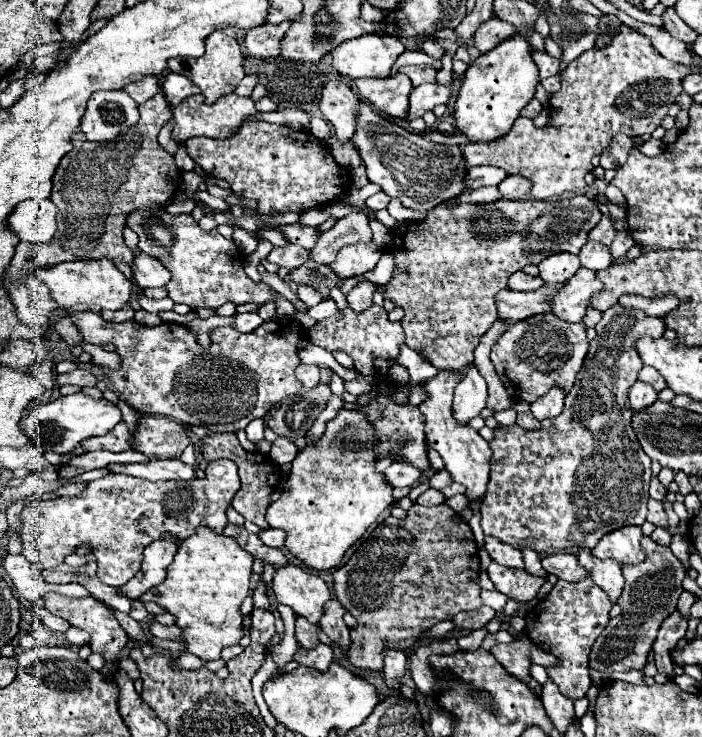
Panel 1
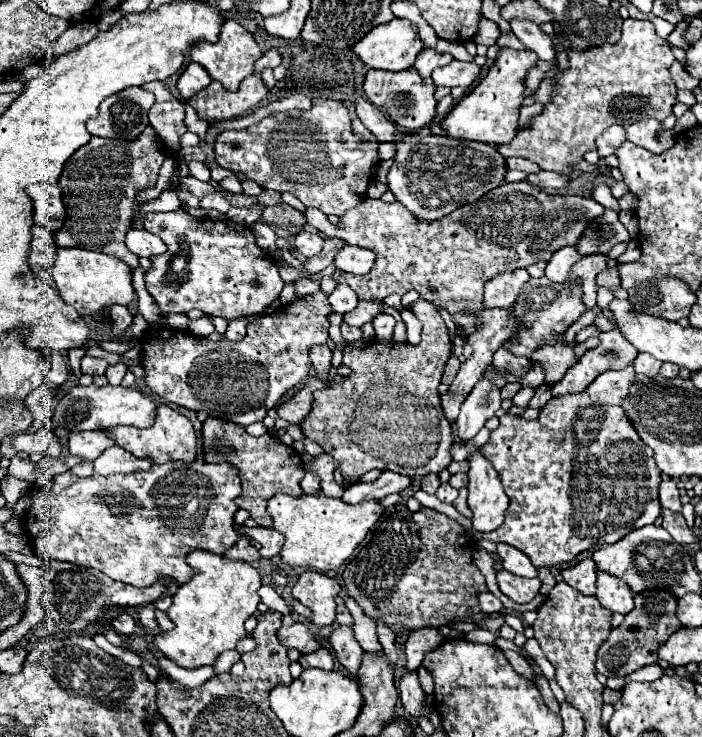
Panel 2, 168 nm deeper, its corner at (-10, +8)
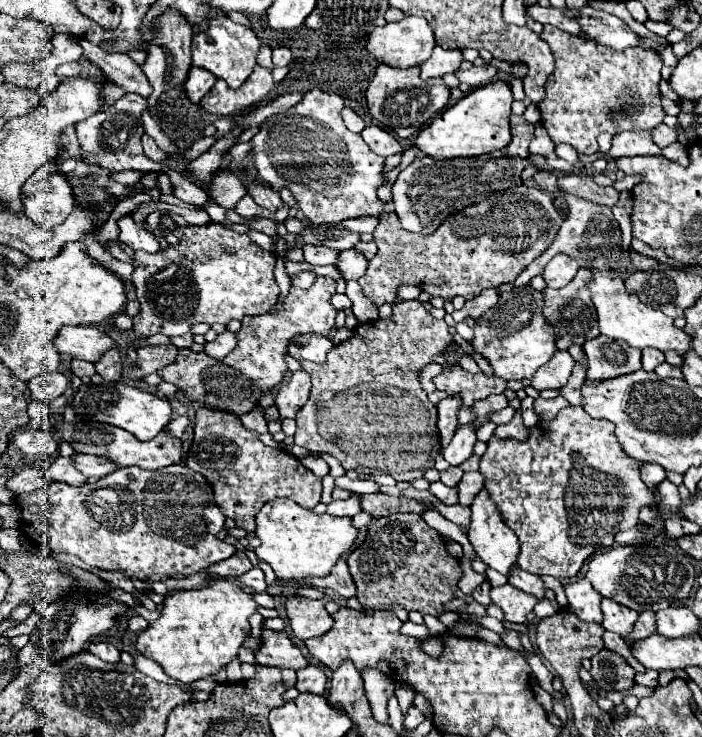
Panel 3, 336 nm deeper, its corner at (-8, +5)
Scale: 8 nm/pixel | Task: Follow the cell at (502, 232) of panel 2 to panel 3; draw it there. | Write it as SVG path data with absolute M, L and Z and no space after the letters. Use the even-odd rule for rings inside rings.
M528 185L510 187L486 201L456 211L428 237L404 231L394 213L384 213L374 231L378 253L358 283L376 307L392 303L402 283L416 285L442 299L454 299L456 295L474 299L486 287L512 283L550 247L560 223L562 215L550 197Z

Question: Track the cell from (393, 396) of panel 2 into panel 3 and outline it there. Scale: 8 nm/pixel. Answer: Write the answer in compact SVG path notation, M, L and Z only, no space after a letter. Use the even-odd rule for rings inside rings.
M402 301L392 307L390 319L374 319L358 323L352 337L336 345L324 363L300 361L302 369L312 377L312 393L308 403L298 411L296 445L312 453L328 453L336 457L346 471L372 475L376 471L392 475L396 481L410 483L434 467L436 455L442 453L438 437L436 407L428 401L426 391L420 387L420 369L442 353L452 343L448 325L434 319L420 301Z

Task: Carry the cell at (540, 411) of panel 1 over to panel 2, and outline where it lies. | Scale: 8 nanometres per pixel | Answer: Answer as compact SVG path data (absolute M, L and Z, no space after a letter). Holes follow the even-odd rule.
M604 308L602 314L612 322L614 328L610 332L602 332L598 336L602 340L600 346L588 350L566 372L566 376L552 386L552 396L582 392L598 374L602 374L606 370L620 370L636 358L638 350L632 344L628 344L628 340L624 340L624 336L620 336L620 332L616 332L616 320L612 320L612 312L608 312Z

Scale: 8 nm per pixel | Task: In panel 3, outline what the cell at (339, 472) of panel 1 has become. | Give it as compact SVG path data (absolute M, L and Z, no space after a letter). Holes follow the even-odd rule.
M274 499L256 515L256 537L260 539L260 545L254 549L256 557L268 563L278 579L300 579L310 575L326 577L336 561L350 551L358 531L352 527L350 517L316 515L290 499Z

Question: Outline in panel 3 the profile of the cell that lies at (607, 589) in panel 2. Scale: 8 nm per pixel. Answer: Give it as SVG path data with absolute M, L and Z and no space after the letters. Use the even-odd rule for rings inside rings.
M602 599L602 611L604 611L602 627L606 631L618 633L620 637L626 637L638 619L636 611L630 611L628 607L620 607L616 601L610 599Z

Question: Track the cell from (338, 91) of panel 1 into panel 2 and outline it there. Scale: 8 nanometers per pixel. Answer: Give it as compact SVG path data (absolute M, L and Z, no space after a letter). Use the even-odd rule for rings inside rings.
M354 94L354 112L360 118L360 122L376 136L378 142L394 142L396 140L396 126L380 112L380 108L376 108L374 104L370 104L370 100L362 98L360 94Z

